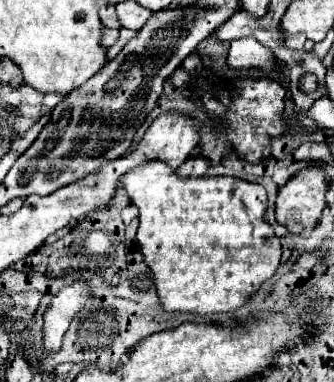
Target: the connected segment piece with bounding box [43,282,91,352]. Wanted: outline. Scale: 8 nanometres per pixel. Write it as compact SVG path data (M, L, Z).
M73 282L53 298L51 308L45 312L43 324L43 340L47 352L57 352L61 348L61 340L69 328L69 322L73 320L77 310L83 308L89 296L91 288L85 282Z

